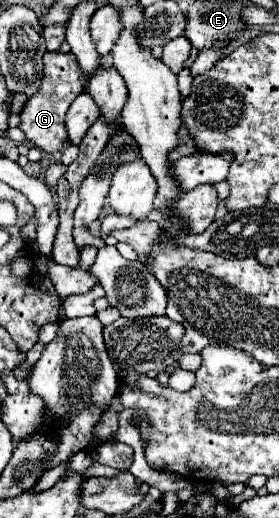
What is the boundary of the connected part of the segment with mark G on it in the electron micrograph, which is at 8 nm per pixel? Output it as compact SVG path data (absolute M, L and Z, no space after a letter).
M47 52L43 56L45 70L43 70L43 82L37 94L33 94L23 112L21 112L21 130L25 132L27 140L37 146L43 152L57 152L67 142L67 130L65 130L65 114L73 100L79 96L79 92L85 88L85 76L79 70L79 64L75 56L61 54L61 52Z

